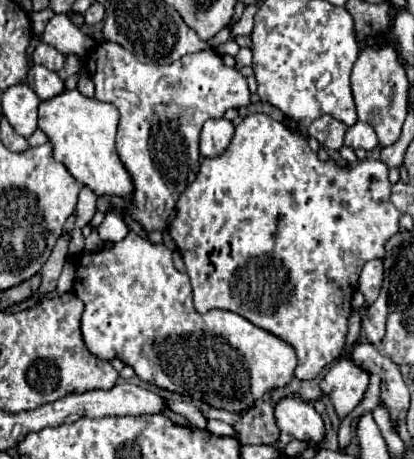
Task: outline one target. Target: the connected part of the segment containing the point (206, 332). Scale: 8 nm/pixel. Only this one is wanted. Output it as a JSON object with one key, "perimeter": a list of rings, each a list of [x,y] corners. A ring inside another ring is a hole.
{"perimeter":[[[132,231],[110,249],[96,253],[84,251],[80,255],[76,263],[74,295],[84,303],[80,329],[88,351],[106,361],[118,357],[134,367],[142,381],[154,383],[156,387],[182,393],[196,401],[206,401],[216,409],[244,413],[266,391],[284,387],[294,377],[298,359],[290,343],[232,311],[216,309],[204,315],[198,313],[192,305],[190,279],[174,267],[172,251],[166,245],[154,245]]]}

